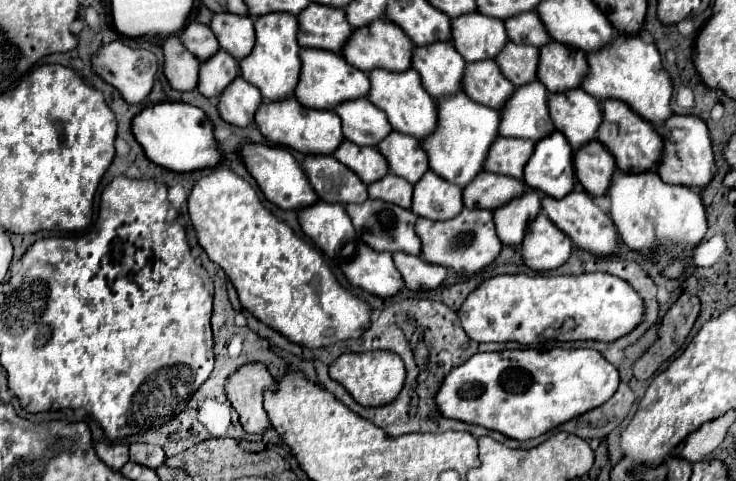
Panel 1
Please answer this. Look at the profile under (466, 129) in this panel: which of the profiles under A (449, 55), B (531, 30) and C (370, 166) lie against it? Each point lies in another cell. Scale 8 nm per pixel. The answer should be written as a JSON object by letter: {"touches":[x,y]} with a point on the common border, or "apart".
{"A":{"touches":[449,96]},"B":"apart","C":"apart"}

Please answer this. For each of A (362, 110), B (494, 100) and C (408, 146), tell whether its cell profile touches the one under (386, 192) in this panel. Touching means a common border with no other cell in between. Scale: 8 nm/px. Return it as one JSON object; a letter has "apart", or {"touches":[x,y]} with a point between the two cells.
{"A":"apart","B":"apart","C":{"touches":[401,177]}}

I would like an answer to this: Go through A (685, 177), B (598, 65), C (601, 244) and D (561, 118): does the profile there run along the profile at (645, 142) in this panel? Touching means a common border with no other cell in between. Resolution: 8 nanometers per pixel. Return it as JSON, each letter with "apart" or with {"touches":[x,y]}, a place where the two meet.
{"A":{"touches":[662,148]},"B":{"touches":[631,110]},"C":"apart","D":{"touches":[601,120]}}

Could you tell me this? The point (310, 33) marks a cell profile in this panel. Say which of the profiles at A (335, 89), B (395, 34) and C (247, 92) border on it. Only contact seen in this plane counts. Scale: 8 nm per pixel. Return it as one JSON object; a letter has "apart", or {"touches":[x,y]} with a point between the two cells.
{"A":{"touches":[321,50]},"B":{"touches":[346,41]},"C":"apart"}

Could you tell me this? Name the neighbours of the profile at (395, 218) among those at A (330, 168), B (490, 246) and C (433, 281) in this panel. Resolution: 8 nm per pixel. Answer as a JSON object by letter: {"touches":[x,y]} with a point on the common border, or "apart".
{"A":{"touches":[356,203]},"B":{"touches":[418,236]},"C":{"touches":[406,252]}}

